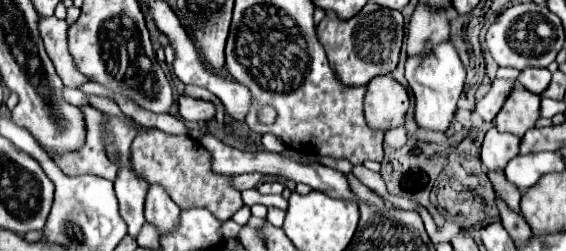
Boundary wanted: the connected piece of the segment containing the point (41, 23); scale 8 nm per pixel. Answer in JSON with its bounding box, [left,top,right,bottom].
[38,16,88,88]

